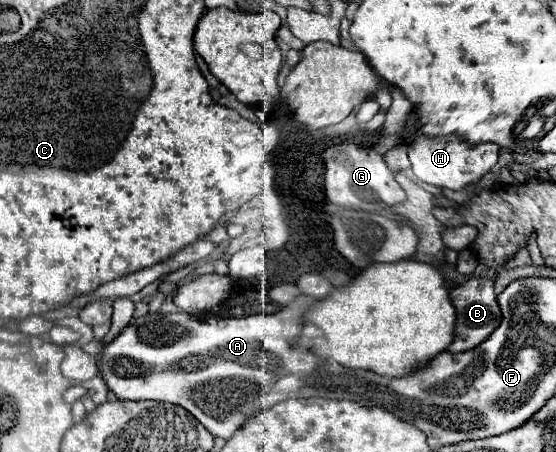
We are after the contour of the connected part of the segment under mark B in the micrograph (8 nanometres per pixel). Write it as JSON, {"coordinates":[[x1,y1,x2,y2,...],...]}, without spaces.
{"coordinates":[[471,277,463,285,455,287,451,291,453,305,457,309,457,339,451,343,451,353,463,353,469,349,475,349,481,345,489,335,499,327,503,313,497,303,497,293,495,293,495,281,489,277]]}

